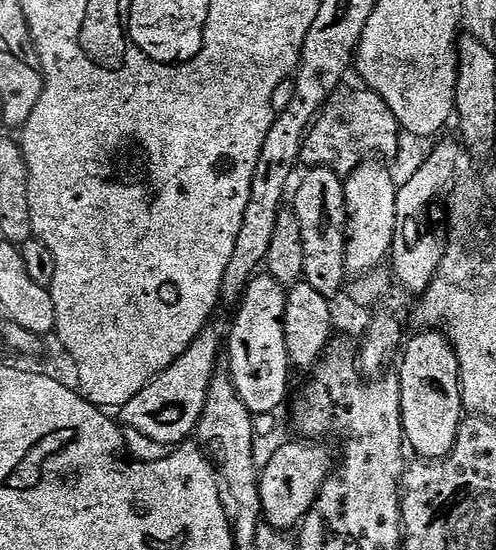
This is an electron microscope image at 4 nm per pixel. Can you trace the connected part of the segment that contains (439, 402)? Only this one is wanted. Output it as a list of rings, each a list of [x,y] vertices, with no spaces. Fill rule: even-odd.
[[[425,329],[403,347],[405,356],[401,359],[399,374],[401,377],[401,424],[405,434],[405,442],[410,448],[418,451],[425,461],[440,461],[451,453],[457,440],[457,434],[463,422],[461,406],[461,374],[455,349],[449,344],[447,336],[437,329]]]

